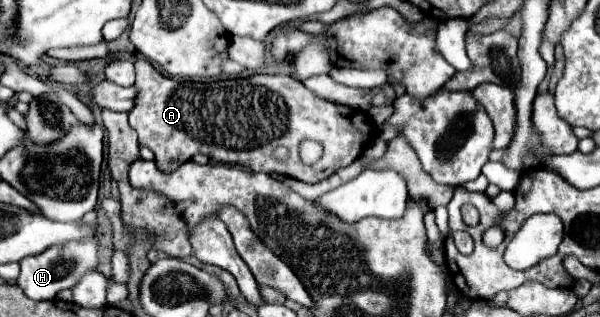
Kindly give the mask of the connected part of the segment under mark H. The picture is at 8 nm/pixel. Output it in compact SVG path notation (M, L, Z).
M91 238L85 242L71 242L65 246L51 246L39 256L23 258L19 264L21 264L21 274L17 278L17 284L23 288L23 292L31 300L53 300L61 290L71 288L81 278L81 274L97 268L99 264L97 242Z

